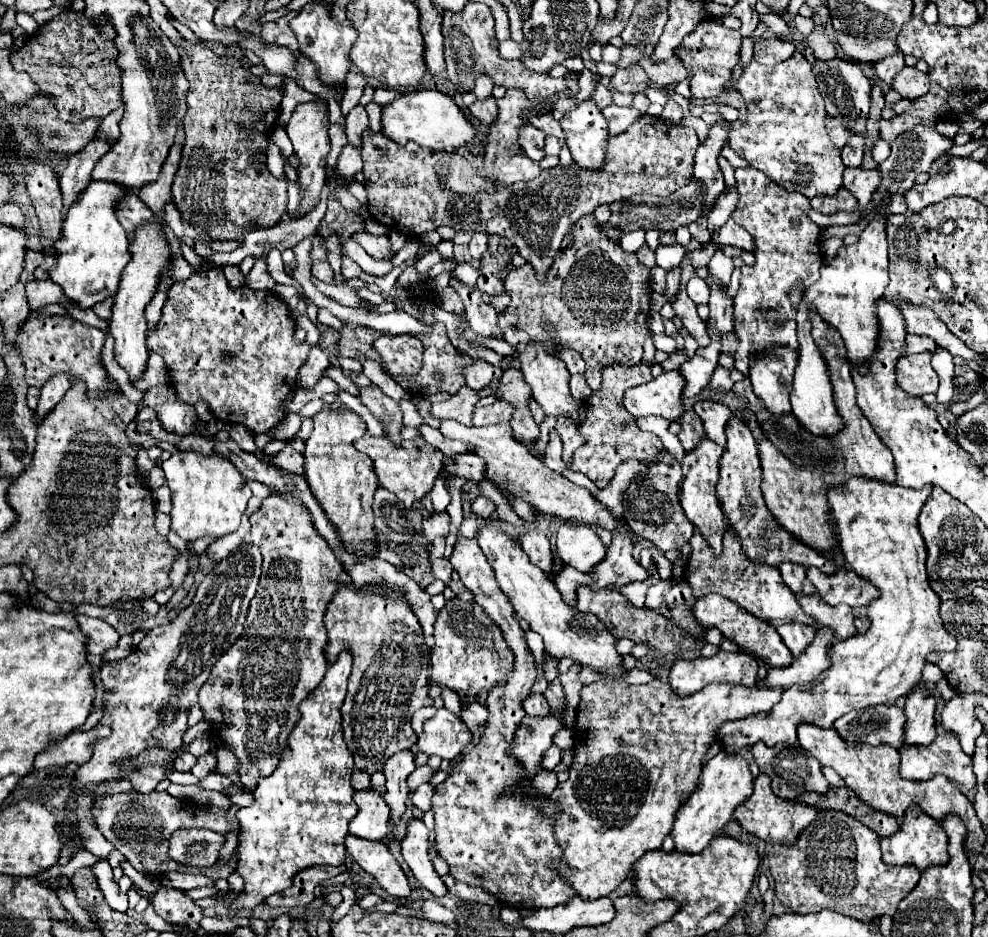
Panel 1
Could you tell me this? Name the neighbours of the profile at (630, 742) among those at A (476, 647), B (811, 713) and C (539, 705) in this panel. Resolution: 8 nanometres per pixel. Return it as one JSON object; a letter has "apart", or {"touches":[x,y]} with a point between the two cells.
{"A":"apart","B":{"touches":[750,714]},"C":"apart"}

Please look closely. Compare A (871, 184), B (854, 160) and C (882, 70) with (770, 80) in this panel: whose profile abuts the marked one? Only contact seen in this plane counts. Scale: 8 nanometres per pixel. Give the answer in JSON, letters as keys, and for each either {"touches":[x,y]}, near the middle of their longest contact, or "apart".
{"A":{"touches":[842,175]},"B":{"touches":[841,158]},"C":"apart"}

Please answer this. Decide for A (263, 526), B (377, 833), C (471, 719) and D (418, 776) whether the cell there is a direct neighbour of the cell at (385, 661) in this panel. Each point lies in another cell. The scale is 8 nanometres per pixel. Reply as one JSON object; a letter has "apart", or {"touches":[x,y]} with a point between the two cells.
{"A":{"touches":[323,620]},"B":{"touches":[362,788]},"C":"apart","D":"apart"}

